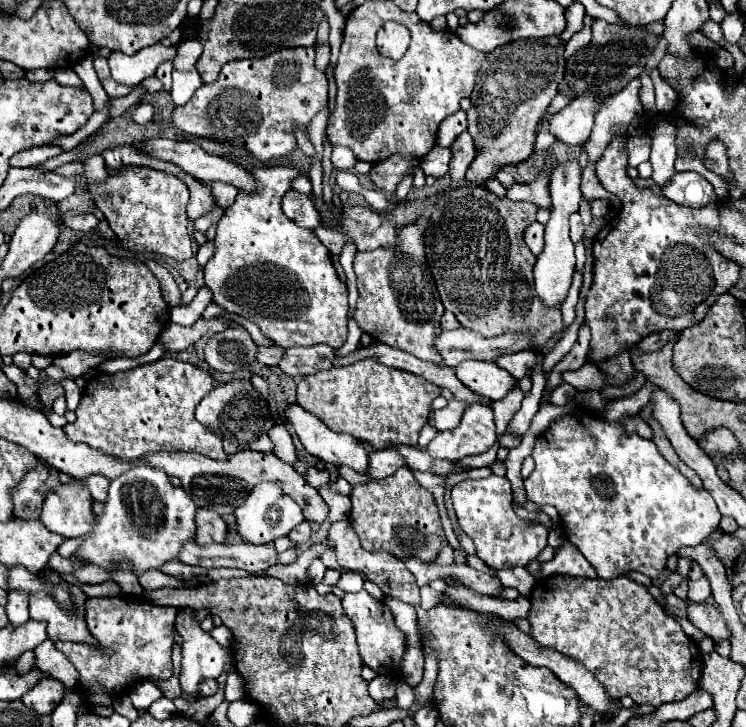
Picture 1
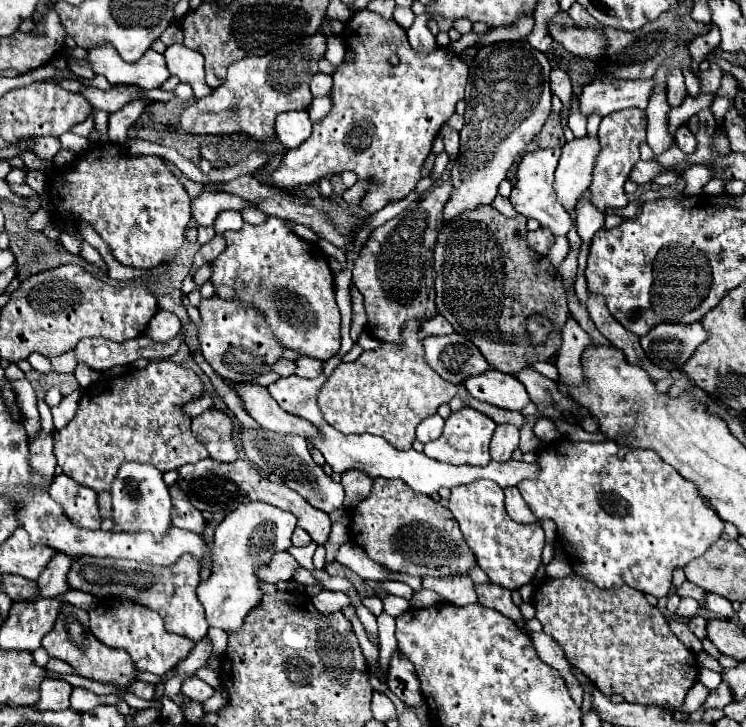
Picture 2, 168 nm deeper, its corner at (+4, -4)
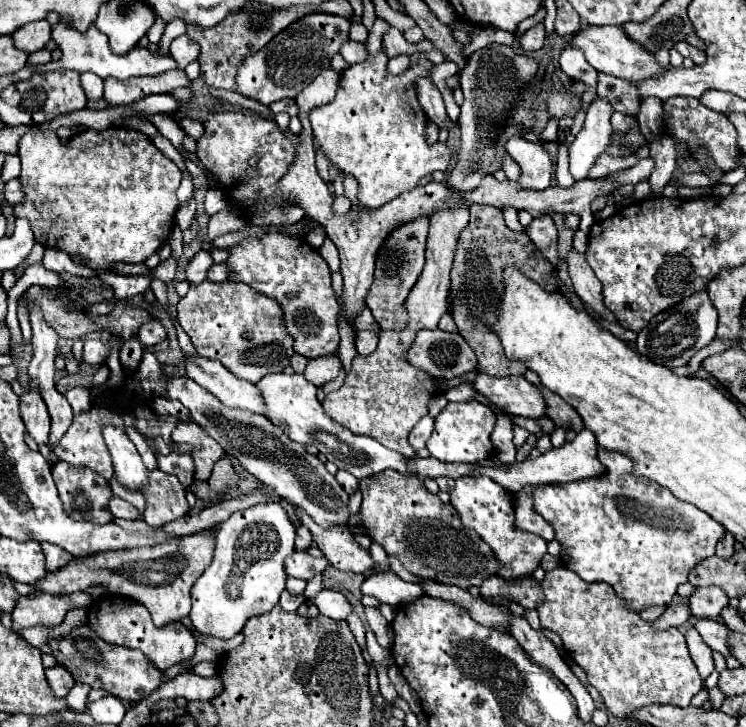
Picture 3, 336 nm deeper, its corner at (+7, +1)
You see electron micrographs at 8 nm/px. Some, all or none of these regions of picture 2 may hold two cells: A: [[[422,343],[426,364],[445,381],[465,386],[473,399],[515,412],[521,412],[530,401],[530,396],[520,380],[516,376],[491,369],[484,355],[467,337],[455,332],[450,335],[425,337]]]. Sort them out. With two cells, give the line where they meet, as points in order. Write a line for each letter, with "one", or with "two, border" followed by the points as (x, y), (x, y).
A: two, border (490, 368), (477, 374), (471, 374), (462, 384)

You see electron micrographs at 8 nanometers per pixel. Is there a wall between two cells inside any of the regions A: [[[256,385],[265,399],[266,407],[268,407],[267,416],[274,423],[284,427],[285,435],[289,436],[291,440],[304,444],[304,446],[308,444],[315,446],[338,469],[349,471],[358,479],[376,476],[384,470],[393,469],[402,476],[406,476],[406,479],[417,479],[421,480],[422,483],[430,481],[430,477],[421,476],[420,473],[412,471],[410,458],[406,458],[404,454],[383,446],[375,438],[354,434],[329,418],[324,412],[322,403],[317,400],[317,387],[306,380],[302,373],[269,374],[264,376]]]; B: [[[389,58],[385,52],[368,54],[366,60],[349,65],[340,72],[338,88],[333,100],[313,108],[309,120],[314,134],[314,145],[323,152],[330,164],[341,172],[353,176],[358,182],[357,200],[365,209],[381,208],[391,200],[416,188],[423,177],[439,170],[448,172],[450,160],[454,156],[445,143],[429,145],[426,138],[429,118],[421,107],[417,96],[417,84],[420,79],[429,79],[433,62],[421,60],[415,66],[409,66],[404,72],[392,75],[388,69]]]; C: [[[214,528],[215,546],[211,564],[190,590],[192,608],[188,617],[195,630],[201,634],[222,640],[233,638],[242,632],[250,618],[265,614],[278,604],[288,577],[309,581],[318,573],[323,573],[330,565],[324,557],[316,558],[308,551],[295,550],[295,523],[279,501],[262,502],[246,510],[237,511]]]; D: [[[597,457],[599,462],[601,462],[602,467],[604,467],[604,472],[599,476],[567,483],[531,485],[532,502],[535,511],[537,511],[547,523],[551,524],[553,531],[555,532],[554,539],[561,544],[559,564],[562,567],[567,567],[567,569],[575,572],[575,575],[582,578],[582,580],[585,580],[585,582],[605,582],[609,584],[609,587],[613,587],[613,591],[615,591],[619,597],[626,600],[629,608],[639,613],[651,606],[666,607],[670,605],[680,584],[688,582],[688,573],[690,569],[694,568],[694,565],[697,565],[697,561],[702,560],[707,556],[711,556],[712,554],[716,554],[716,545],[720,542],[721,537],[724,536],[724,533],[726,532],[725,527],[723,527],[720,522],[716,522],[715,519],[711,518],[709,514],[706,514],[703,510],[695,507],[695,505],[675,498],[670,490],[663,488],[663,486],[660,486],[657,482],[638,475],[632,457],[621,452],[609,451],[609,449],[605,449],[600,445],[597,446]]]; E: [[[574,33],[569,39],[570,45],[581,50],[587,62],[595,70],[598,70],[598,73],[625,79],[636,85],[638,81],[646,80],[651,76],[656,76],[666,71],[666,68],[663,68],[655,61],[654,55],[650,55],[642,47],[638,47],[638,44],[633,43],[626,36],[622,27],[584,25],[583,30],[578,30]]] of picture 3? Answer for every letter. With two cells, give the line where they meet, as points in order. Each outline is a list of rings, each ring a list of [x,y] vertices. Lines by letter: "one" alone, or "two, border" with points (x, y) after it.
A: one
B: one
C: two, border (295, 550), (283, 561), (283, 569), (288, 576)
D: one
E: one

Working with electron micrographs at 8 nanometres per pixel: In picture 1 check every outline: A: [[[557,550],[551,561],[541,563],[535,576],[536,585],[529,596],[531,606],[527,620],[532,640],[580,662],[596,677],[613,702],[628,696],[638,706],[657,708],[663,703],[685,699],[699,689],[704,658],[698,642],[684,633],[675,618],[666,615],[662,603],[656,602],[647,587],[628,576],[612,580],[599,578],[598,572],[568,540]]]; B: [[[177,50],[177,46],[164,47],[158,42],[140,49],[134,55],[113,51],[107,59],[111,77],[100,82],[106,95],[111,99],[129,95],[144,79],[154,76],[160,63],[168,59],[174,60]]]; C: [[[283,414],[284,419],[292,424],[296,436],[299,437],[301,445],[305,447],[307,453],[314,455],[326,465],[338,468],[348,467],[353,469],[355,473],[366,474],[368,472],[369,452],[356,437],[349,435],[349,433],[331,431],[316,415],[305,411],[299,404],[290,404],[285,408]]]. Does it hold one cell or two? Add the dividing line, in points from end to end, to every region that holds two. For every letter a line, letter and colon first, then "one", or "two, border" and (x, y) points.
A: two, border (598, 578), (555, 573), (536, 579)
B: two, border (110, 77), (128, 86), (137, 85)
C: one

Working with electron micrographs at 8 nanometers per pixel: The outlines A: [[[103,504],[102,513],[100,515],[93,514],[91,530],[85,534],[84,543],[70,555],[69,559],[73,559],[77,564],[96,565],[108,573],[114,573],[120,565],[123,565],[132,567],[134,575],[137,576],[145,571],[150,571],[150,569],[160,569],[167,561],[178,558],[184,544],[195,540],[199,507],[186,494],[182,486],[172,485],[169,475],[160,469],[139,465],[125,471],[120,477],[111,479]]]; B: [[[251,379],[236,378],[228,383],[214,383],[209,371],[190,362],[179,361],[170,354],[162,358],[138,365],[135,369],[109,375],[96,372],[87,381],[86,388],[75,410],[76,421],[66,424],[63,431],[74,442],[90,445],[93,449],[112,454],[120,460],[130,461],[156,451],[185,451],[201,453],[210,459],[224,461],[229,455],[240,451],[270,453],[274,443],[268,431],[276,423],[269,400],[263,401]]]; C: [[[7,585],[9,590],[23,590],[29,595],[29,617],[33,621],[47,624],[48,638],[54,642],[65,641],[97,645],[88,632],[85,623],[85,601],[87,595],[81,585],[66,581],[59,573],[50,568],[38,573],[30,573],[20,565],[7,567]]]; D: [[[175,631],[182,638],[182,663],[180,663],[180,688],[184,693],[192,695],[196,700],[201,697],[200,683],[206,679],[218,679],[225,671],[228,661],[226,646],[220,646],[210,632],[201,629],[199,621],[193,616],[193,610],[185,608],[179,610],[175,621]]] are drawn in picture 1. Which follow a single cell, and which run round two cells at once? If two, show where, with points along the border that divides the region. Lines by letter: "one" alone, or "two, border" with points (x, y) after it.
A: one
B: two, border (214, 383), (197, 403), (194, 415), (221, 441), (223, 450), (228, 455)
C: one
D: one

